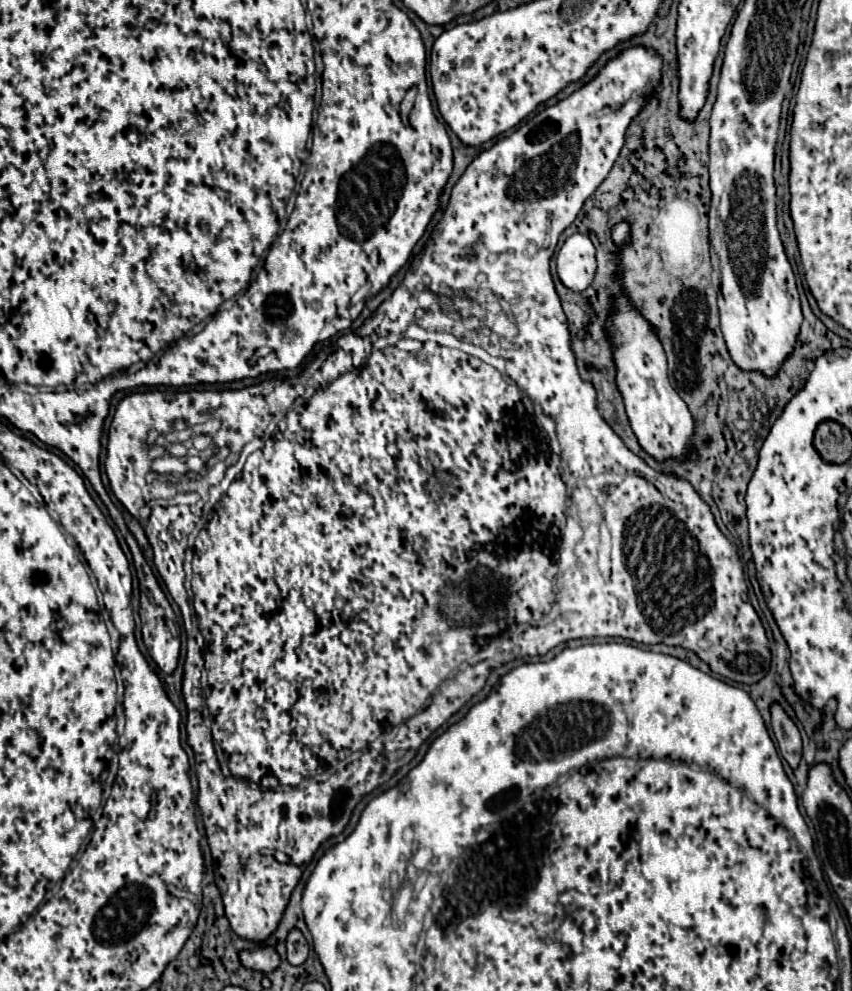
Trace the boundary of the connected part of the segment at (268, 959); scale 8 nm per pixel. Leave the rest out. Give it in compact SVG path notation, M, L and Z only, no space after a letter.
M265 945L265 947L259 947L259 949L243 949L239 951L239 961L243 967L251 969L251 971L261 971L261 973L273 973L279 963L281 963L281 957L277 953L275 947L271 945Z

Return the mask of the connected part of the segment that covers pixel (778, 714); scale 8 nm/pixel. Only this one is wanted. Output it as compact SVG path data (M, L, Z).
M771 705L771 727L779 743L781 757L791 765L791 769L797 769L801 761L801 735L779 705Z

